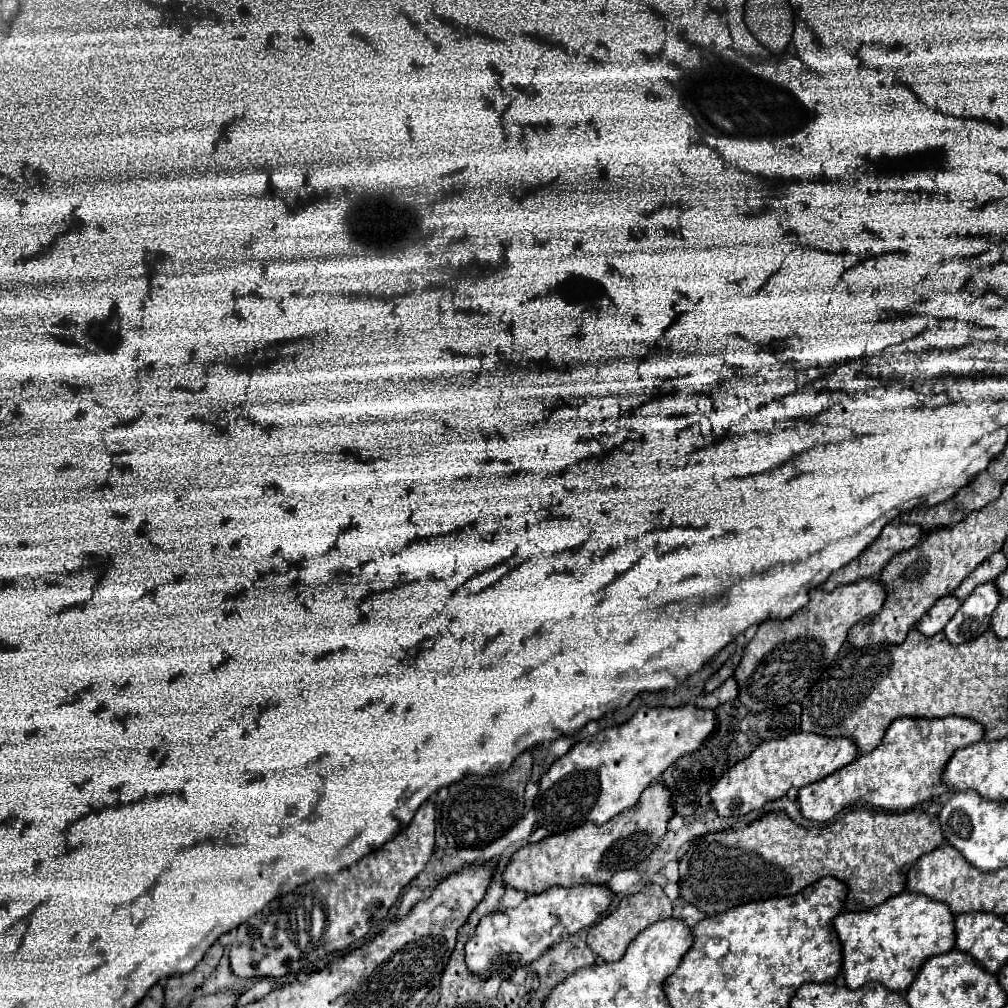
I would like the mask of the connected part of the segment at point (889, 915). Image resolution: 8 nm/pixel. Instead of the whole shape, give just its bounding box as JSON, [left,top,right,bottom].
[833,891,955,991]

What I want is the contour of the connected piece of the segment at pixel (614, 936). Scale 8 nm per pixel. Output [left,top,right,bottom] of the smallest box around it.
[587,885,673,961]

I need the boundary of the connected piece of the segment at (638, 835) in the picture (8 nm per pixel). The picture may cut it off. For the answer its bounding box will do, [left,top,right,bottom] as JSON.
[503,781,675,895]

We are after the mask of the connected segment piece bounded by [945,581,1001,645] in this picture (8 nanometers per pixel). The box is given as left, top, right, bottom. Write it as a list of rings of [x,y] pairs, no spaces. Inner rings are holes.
[[[989,581],[973,591],[969,599],[963,601],[963,607],[953,615],[953,619],[945,627],[945,635],[953,645],[971,641],[983,635],[989,629],[991,615],[999,605],[1001,595],[997,591],[995,581]]]

